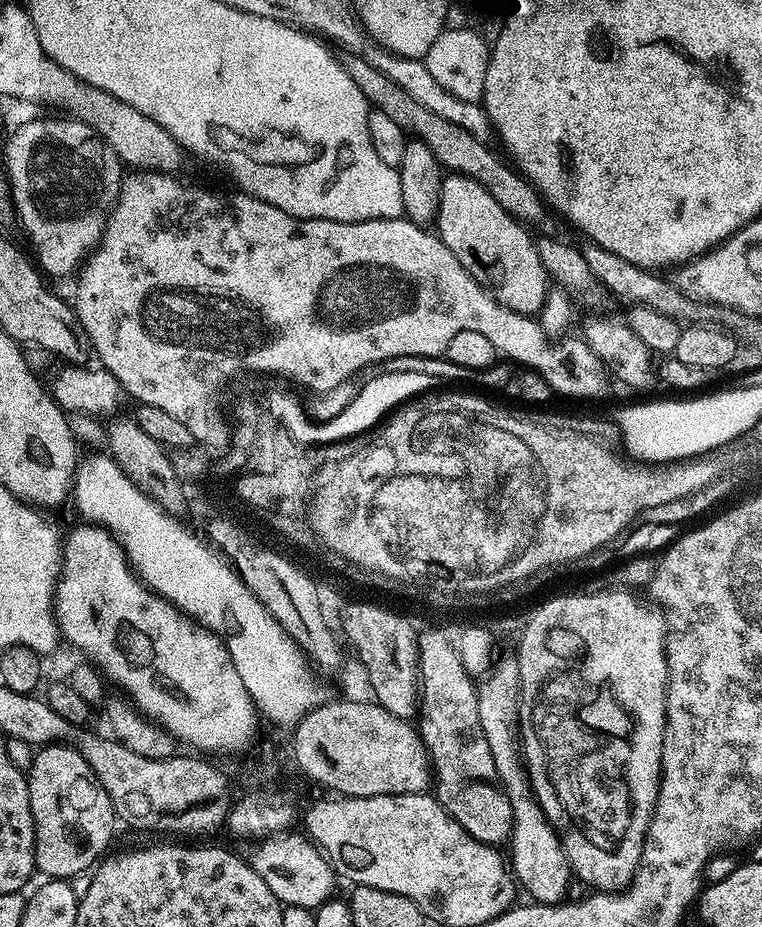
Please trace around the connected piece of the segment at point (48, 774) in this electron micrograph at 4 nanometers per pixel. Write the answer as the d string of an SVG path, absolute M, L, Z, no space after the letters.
M49 744L33 755L32 769L26 775L36 835L36 872L45 872L43 875L48 878L73 878L79 872L87 873L109 851L107 848L112 840L112 831L118 825L117 814L106 790L96 780L94 770L90 770L86 758L82 758L76 748Z

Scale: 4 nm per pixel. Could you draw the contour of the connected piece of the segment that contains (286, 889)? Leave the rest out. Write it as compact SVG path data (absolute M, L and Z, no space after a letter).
M289 830L279 836L267 836L255 845L256 853L250 856L252 869L270 886L281 905L290 908L317 909L333 899L338 873L328 857L313 844L307 835L299 836L296 830Z

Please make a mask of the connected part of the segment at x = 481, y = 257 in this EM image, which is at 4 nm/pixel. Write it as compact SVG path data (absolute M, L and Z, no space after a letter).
M445 175L438 222L440 239L504 307L535 317L548 297L550 277L539 256L537 241L528 232L531 231L494 200L490 189L468 176Z

